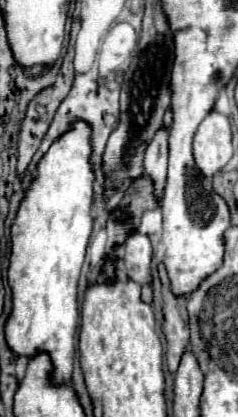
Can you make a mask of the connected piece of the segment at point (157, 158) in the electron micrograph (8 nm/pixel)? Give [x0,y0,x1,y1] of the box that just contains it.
[145,131,167,201]

